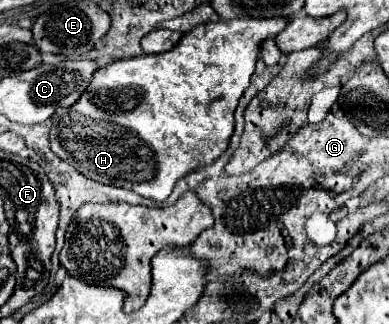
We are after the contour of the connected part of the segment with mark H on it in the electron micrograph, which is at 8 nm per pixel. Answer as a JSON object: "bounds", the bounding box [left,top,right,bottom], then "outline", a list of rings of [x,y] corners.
{"bounds":[52,17,288,201],"outline":[[[288,17],[210,21],[188,31],[172,51],[114,61],[96,71],[88,91],[68,109],[52,115],[52,151],[92,181],[124,187],[142,197],[164,201],[178,179],[198,167],[214,163],[228,147],[234,131],[234,109],[256,69],[260,45],[276,37],[288,25]]]}

